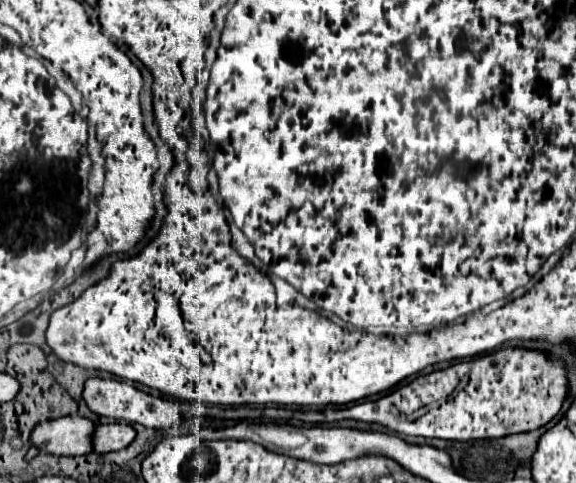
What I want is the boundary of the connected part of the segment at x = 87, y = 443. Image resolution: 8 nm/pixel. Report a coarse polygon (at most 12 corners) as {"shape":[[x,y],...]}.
{"shape":[[78,414],[38,424],[30,438],[40,452],[92,452],[96,424]]}

